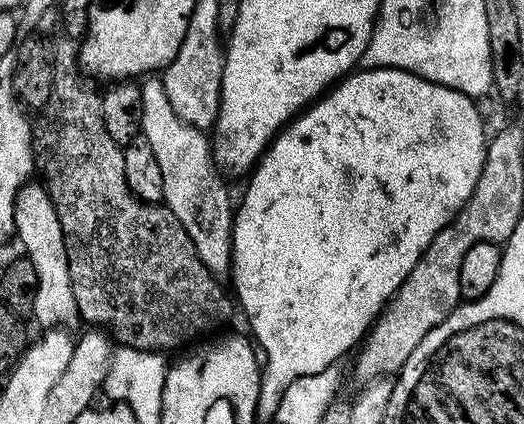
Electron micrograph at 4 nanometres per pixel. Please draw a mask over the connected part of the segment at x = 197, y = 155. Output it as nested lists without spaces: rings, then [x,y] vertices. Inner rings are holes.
[[[148,79],[140,89],[140,127],[150,143],[150,151],[158,159],[162,170],[163,204],[186,227],[186,235],[194,243],[202,263],[213,275],[227,274],[232,268],[232,218],[234,201],[228,198],[221,170],[214,156],[214,145],[209,134],[195,129],[178,115],[170,103],[163,84]]]

